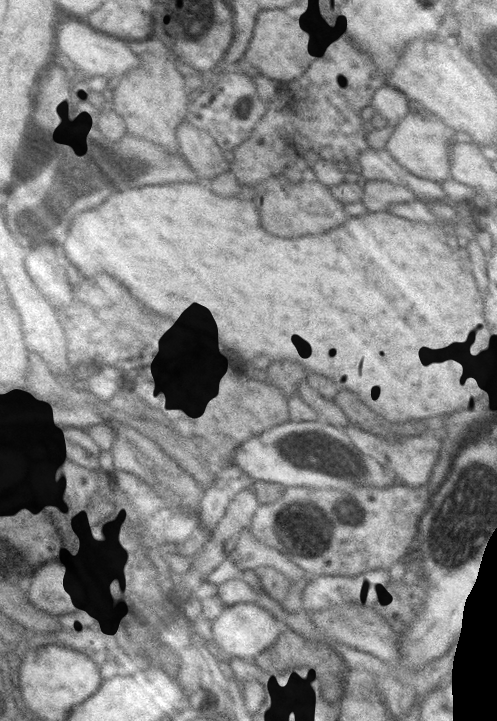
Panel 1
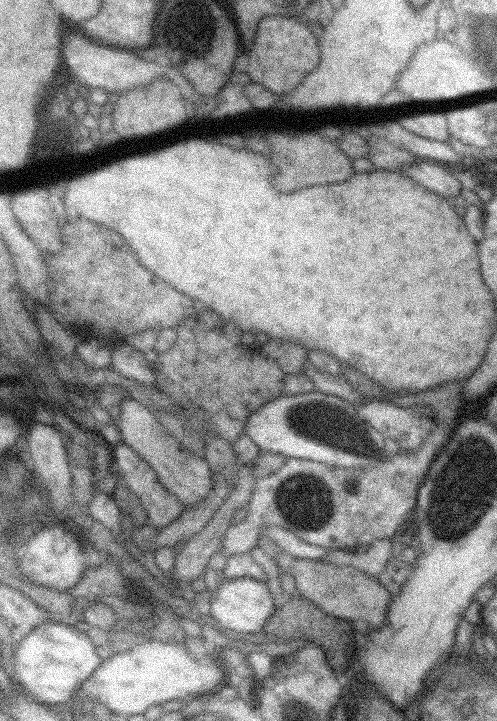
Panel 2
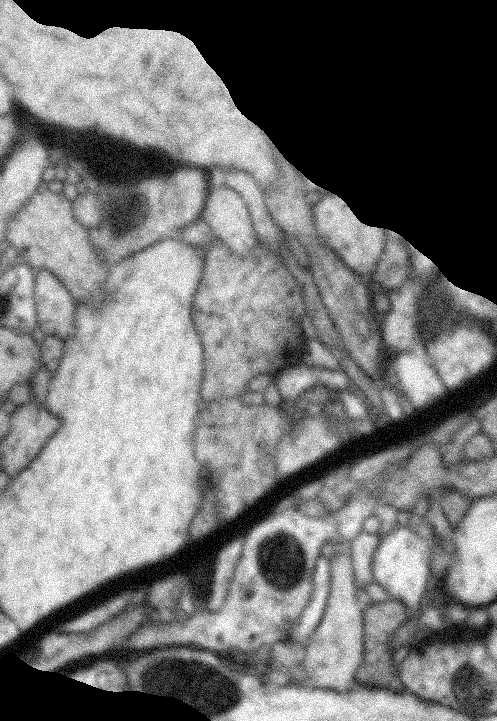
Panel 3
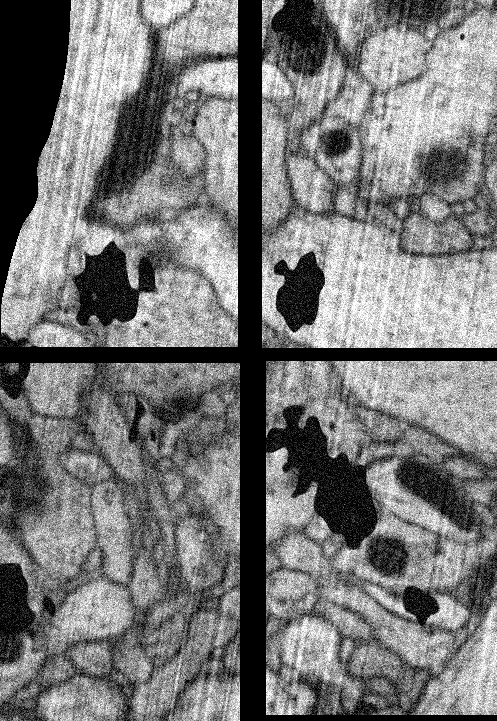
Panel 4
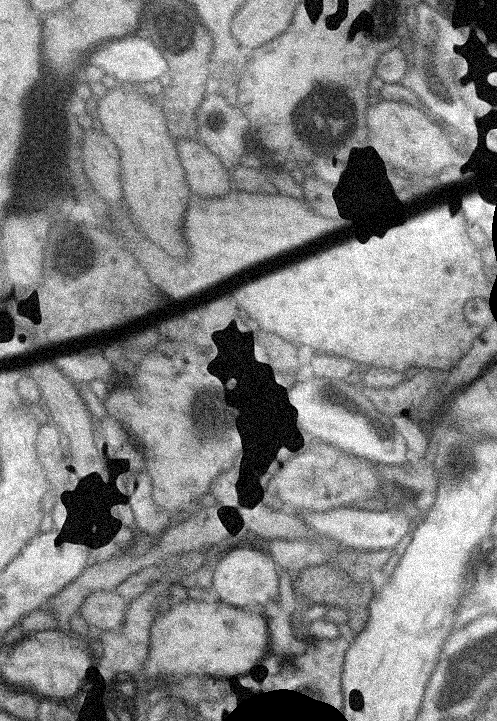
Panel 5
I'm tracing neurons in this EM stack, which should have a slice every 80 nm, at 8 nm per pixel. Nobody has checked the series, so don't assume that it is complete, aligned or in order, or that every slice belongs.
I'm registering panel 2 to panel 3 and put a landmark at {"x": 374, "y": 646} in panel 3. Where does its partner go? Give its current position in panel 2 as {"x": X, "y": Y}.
{"x": 319, "y": 620}

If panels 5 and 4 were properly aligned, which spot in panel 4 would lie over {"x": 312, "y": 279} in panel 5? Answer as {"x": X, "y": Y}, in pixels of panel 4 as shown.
{"x": 420, "y": 370}

